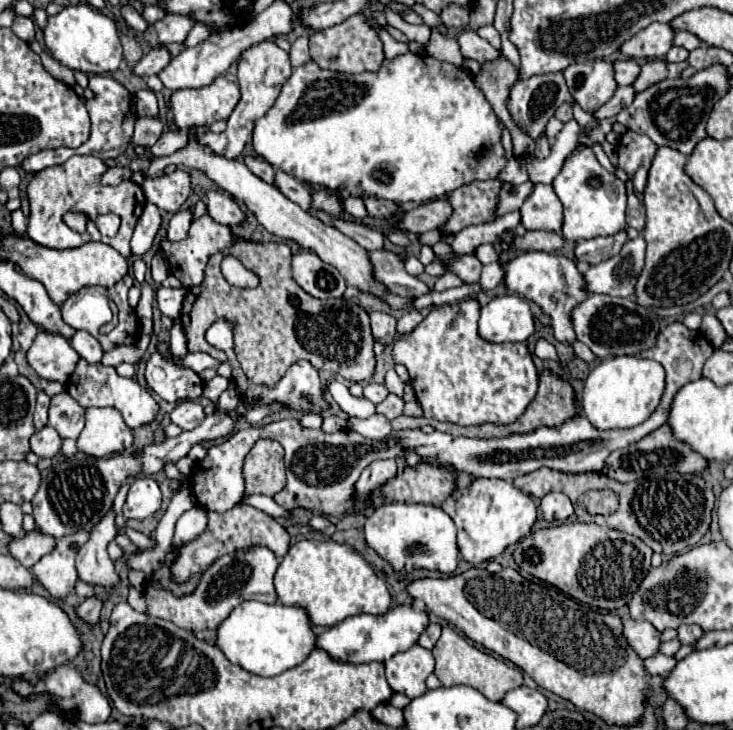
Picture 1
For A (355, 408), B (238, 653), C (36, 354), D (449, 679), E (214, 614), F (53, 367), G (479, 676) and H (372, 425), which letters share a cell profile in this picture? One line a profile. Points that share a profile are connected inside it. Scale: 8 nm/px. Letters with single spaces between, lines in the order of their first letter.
A
B
C F
D G
E
H

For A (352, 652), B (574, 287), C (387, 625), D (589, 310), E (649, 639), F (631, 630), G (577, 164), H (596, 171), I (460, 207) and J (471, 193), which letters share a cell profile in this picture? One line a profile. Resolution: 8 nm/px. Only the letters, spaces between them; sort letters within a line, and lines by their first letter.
A C
B
D
E F
G H
I J

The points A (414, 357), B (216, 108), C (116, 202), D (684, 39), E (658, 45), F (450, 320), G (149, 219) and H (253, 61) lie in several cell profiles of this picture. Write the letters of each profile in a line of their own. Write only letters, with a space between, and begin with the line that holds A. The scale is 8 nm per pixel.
A F
B
C
D
E
G
H

